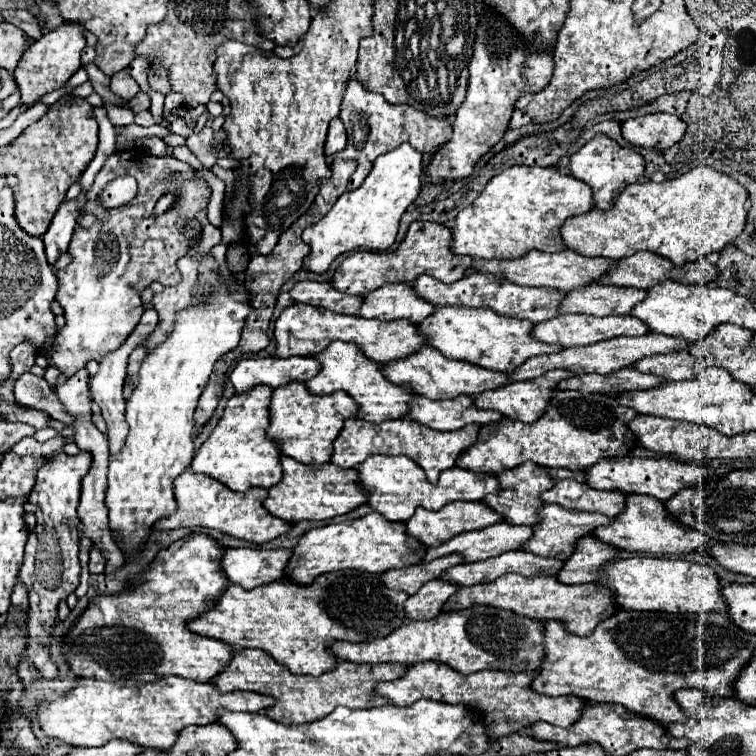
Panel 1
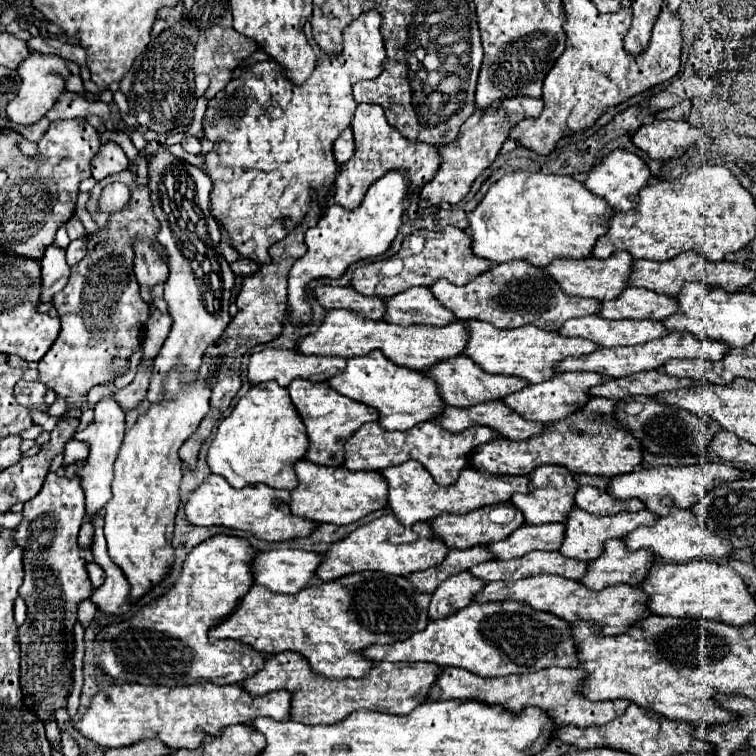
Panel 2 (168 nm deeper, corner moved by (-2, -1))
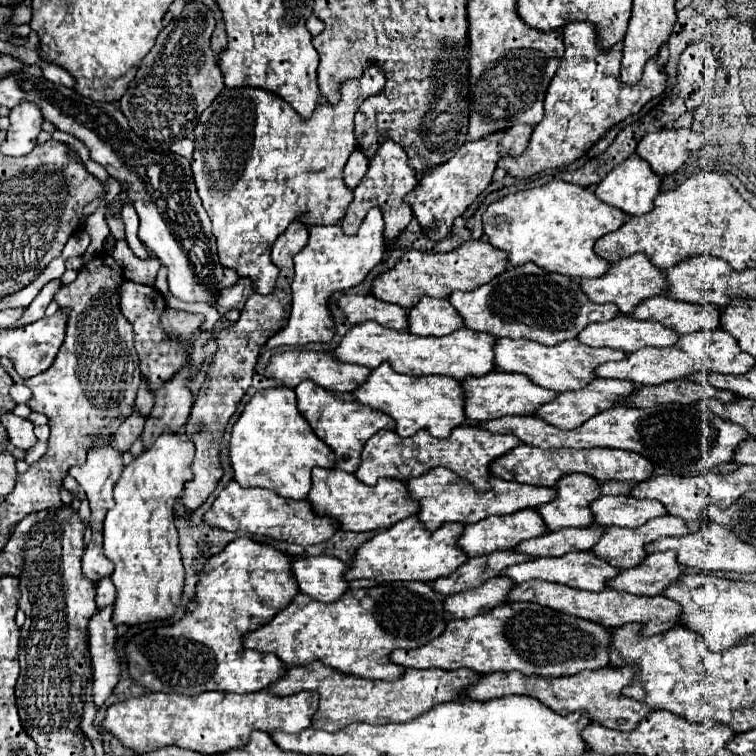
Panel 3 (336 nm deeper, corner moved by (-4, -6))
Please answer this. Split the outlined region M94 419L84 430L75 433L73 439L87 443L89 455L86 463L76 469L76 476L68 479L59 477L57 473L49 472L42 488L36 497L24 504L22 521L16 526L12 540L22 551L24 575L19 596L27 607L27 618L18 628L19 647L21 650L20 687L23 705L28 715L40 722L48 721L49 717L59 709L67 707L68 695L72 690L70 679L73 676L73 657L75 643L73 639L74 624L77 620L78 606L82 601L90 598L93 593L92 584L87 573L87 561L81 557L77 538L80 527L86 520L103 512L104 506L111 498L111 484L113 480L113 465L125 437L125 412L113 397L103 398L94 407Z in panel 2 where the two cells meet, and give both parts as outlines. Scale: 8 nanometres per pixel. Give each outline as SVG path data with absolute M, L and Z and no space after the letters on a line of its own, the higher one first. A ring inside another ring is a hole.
M113 397L103 398L94 407L94 419L84 430L75 433L73 439L87 443L89 446L89 455L86 457L86 463L82 463L76 469L76 476L80 479L82 489L85 491L85 511L87 520L91 521L93 517L103 512L104 506L111 498L111 484L113 480L113 465L125 437L125 412L120 408L119 403Z
M49 472L42 488L36 497L24 504L22 521L16 526L12 540L22 551L24 575L19 596L27 607L27 618L18 628L19 647L21 650L20 687L23 705L28 715L40 722L48 721L49 717L59 709L67 707L68 695L72 690L70 679L73 676L73 657L75 643L73 639L74 624L77 620L78 606L90 598L93 593L92 584L87 573L87 561L81 557L77 538L80 527L87 520L85 511L85 491L80 479L75 476L68 479Z

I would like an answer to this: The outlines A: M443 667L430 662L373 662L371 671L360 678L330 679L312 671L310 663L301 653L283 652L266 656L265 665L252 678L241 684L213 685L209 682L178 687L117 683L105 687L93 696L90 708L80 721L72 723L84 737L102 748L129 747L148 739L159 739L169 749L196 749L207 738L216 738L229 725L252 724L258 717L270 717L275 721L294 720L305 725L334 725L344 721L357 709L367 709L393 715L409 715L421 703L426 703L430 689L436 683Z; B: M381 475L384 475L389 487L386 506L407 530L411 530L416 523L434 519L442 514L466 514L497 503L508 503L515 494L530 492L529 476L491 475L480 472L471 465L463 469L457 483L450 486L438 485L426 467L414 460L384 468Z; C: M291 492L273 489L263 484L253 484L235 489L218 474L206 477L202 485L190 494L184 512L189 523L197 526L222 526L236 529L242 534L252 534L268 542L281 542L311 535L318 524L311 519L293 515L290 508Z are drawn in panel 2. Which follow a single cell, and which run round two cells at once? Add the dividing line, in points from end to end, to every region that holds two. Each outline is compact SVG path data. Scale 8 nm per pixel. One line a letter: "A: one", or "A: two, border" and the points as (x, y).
A: two, border (240, 685), (251, 694), (257, 695), (284, 688), (291, 695), (291, 719)
B: one
C: one

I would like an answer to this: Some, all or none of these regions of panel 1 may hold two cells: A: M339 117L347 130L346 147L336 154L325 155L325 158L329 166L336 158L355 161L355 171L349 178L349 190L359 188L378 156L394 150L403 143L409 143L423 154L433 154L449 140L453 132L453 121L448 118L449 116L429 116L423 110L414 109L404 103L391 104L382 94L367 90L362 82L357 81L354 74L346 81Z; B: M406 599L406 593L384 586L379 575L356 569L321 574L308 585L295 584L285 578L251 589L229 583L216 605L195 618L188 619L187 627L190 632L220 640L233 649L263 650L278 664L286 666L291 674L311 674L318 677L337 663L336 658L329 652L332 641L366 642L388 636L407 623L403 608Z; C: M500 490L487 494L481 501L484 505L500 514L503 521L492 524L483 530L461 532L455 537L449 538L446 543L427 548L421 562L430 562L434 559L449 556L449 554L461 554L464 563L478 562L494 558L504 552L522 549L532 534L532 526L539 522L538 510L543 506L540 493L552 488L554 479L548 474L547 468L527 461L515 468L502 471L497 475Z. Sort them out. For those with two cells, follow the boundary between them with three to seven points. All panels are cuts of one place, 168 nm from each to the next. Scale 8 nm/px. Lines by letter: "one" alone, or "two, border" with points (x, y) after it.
A: one
B: one
C: two, border (503, 521), (517, 524), (531, 526)

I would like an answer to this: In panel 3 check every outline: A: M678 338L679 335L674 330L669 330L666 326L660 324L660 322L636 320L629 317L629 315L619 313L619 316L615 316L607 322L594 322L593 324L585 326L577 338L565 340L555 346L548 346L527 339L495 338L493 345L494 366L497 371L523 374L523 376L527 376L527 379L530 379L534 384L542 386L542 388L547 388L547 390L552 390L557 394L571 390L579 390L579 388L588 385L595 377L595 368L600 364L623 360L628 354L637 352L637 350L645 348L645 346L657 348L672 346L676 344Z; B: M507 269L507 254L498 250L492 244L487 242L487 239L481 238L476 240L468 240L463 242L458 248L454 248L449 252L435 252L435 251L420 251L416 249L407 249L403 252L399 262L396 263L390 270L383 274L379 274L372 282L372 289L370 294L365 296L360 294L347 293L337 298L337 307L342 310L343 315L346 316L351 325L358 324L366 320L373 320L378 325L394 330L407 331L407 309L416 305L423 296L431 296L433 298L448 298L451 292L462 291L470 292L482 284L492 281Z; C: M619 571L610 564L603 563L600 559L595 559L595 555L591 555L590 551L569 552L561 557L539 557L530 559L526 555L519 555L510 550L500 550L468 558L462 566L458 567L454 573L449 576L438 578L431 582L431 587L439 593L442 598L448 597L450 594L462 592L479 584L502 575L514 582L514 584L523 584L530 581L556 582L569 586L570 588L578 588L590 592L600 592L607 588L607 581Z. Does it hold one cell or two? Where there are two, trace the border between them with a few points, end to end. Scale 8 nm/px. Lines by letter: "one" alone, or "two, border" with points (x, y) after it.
A: two, border (576, 339), (585, 345), (613, 347), (621, 349), (627, 354)
B: two, border (371, 292), (383, 301), (401, 305), (406, 309)
C: two, border (531, 559), (509, 565), (501, 574)

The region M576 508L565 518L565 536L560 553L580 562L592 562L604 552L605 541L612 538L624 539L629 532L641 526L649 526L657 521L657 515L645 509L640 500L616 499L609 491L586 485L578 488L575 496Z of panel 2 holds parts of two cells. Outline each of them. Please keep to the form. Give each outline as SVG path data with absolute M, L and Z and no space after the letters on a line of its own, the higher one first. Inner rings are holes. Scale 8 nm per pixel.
M586 485L578 488L575 496L576 508L588 514L610 516L620 512L638 512L645 509L640 500L616 499L609 491Z
M573 508L565 518L565 536L561 543L560 553L568 558L580 560L580 562L592 562L601 556L604 552L605 541L612 538L624 539L629 532L636 530L641 526L649 526L657 521L657 515L651 513L648 509L638 512L620 512L616 515L601 516L588 514L579 508Z

